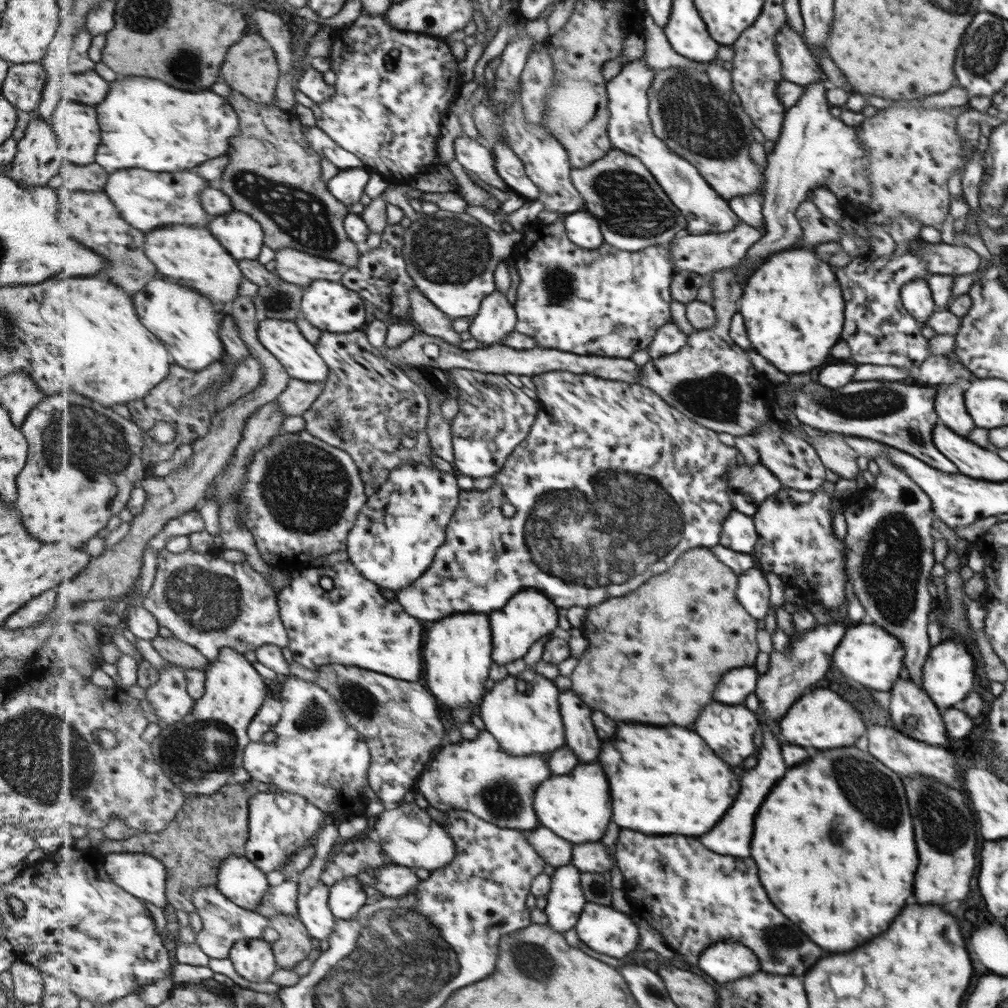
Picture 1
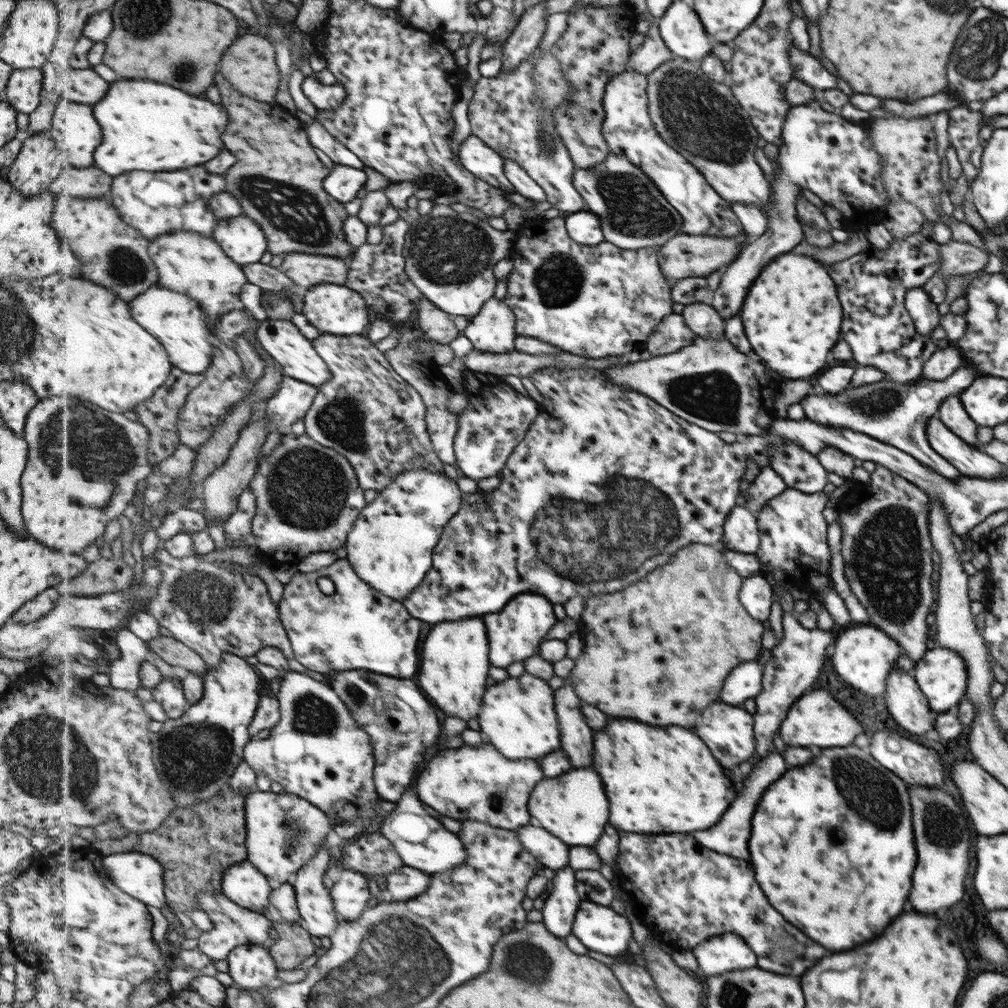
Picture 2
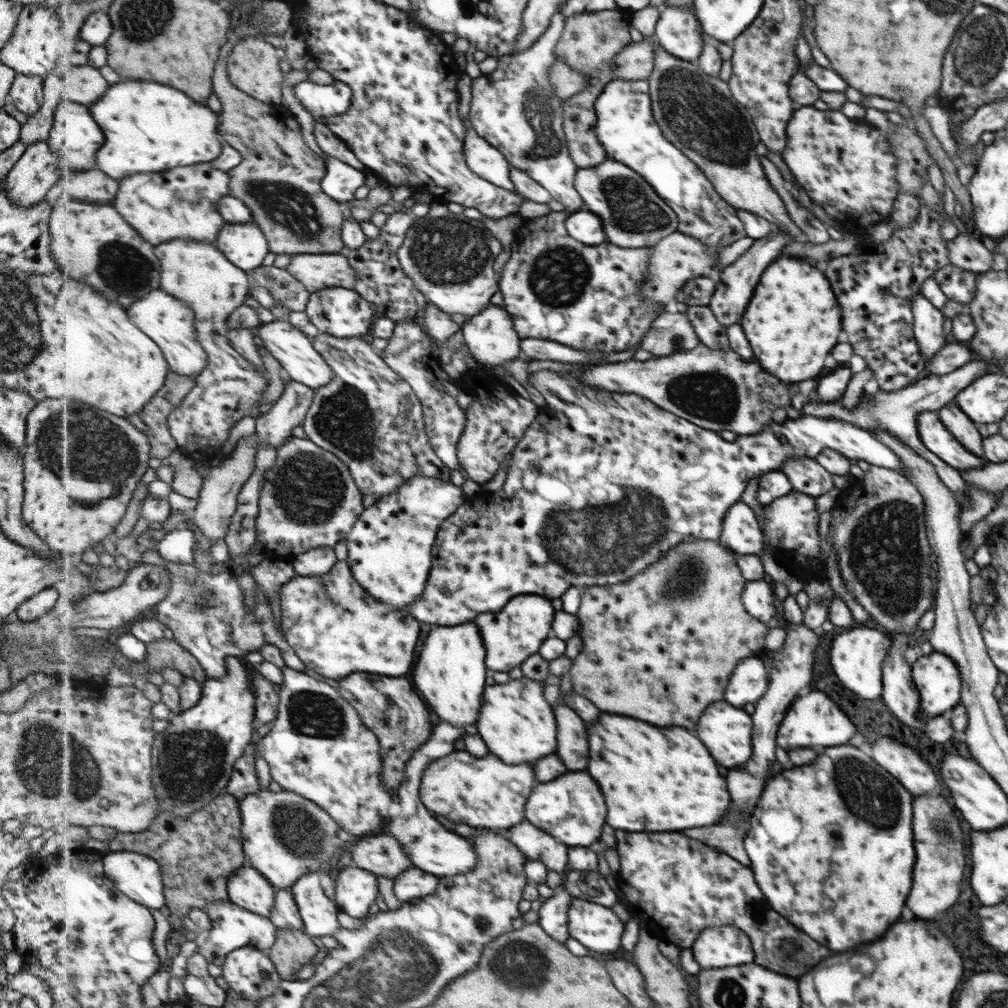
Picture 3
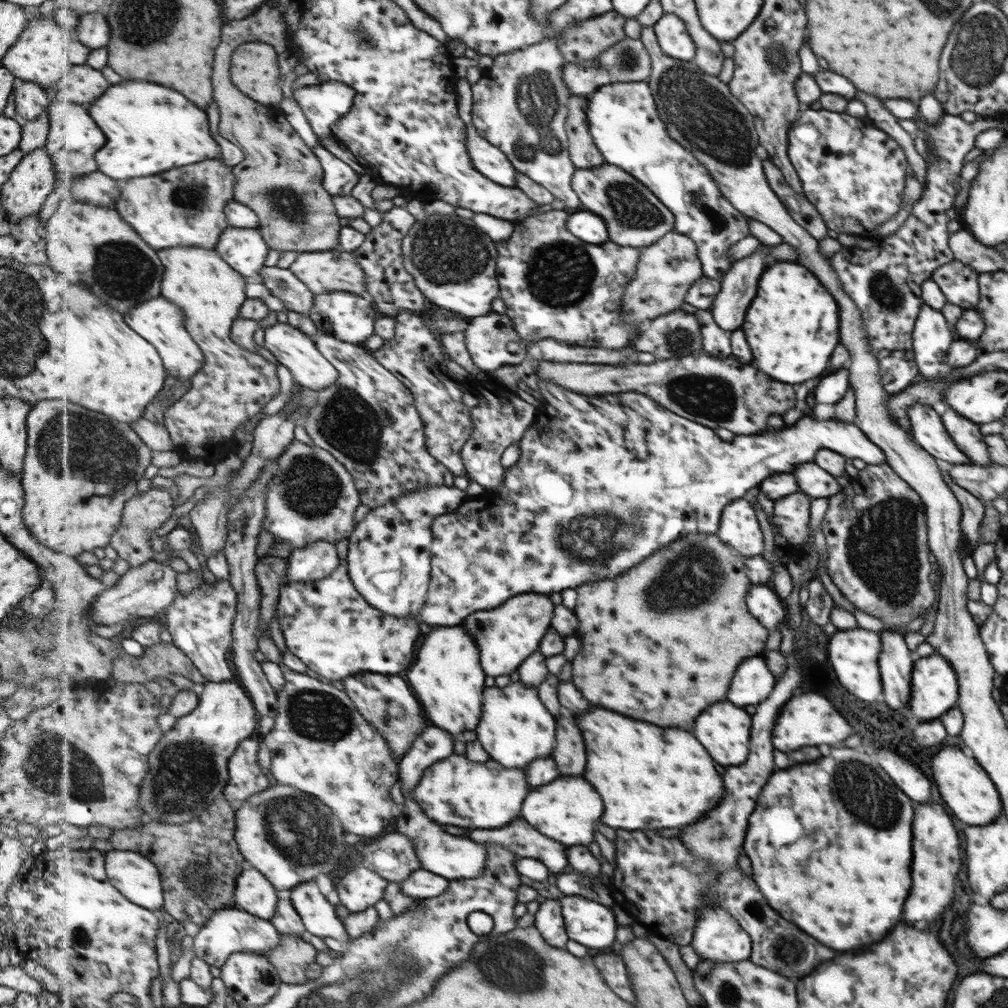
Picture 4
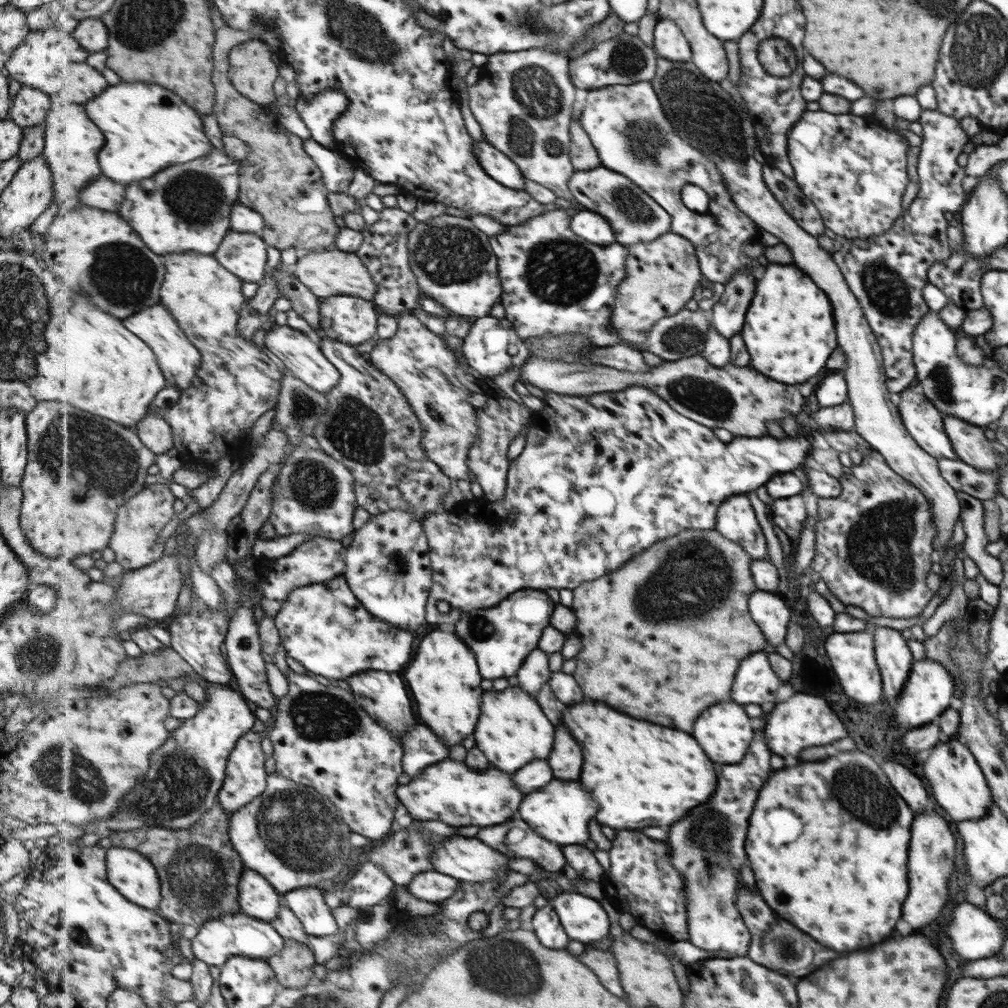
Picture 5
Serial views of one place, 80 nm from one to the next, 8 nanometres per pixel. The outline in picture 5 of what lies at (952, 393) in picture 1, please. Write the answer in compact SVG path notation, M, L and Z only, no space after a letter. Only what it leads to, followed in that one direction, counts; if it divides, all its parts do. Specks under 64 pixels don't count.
M953 415L943 416L944 430L956 451L957 459L980 471L997 467L996 455L983 435L984 428L965 422Z

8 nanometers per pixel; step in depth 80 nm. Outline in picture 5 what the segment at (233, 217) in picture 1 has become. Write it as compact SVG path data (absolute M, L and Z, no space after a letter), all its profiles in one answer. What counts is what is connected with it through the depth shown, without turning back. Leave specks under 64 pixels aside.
M231 230L214 256L243 282L260 285L269 270L268 248L261 234Z

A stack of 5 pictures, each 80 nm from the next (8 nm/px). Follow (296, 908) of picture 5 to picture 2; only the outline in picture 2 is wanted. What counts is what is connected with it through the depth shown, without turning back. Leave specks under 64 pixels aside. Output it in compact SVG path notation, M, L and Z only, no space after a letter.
M335 823L331 825L331 832L327 835L326 840L323 840L321 844L325 844L322 849L318 850L317 856L313 858L311 862L305 868L297 873L294 886L296 888L296 897L298 900L298 907L302 916L302 920L306 923L306 929L318 938L323 936L330 937L336 932L336 928L340 924L340 915L335 910L335 905L332 899L331 890L323 886L323 876L327 872L327 868L330 868L330 862L332 861L331 854L329 854L329 847L332 845L343 845L343 840L334 835L333 827Z

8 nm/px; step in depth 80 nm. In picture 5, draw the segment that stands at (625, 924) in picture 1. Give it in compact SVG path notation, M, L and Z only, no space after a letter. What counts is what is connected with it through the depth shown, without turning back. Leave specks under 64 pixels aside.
M565 892L549 900L557 908L567 934L583 944L601 942L611 932L611 920L597 899L581 893Z

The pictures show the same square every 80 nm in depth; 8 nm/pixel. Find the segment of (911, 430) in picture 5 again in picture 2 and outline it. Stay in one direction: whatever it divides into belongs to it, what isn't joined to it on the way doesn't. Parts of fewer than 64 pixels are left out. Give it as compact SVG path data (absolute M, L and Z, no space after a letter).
M937 416L926 424L926 434L932 449L952 463L961 475L991 480L1004 470L1002 463L953 434Z

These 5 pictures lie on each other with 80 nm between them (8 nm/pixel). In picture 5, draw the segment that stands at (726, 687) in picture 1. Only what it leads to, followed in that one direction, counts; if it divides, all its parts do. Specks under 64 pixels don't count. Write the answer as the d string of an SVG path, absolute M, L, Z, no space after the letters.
M762 651L750 654L745 657L745 662L740 662L739 669L735 674L735 681L731 688L731 701L738 705L745 704L765 704L765 702L773 702L775 700L775 690L783 681L779 679L773 670L769 667L767 657Z

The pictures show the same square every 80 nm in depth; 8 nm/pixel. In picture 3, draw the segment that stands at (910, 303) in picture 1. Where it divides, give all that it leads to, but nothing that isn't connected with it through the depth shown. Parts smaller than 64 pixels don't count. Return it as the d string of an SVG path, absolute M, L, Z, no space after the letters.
M917 294L913 302L914 321L912 333L916 343L920 347L920 353L924 358L925 368L931 364L931 360L945 344L950 340L949 336L943 336L943 312L933 307L928 300Z

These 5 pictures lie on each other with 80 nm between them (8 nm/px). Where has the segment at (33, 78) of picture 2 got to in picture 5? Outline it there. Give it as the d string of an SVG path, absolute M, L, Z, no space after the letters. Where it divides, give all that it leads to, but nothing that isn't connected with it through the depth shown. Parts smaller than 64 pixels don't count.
M21 85L15 97L11 99L7 117L22 129L43 126L49 105L49 96L39 89Z

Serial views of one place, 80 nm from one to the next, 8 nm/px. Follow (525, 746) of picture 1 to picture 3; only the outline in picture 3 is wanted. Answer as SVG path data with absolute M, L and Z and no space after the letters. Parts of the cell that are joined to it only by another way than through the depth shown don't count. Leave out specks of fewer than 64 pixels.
M525 676L504 684L487 686L485 706L481 714L479 734L489 744L491 752L497 754L503 762L523 764L539 760L547 754L557 752L557 720L554 707L545 698L545 688L541 681Z

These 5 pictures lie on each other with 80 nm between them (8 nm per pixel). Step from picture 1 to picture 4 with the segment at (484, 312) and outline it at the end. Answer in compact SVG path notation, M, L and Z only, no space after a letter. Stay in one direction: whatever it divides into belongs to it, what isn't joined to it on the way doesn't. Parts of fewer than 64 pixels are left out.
M492 311L487 316L470 319L469 326L464 333L468 351L483 374L491 374L501 366L521 364L525 357L529 358L527 341L521 338L514 322L507 314Z

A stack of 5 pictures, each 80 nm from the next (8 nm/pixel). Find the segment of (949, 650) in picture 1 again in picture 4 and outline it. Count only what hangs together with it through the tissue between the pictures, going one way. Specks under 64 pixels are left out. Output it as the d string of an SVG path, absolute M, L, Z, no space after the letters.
M941 655L918 657L912 670L912 700L906 709L921 722L941 718L957 698L957 681L953 666Z

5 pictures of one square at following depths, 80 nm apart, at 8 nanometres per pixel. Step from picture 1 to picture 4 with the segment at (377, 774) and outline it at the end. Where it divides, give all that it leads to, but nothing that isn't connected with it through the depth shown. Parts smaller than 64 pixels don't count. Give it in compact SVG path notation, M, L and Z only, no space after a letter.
M357 674L344 679L343 684L344 690L356 703L364 718L385 736L385 741L393 749L395 759L400 764L413 747L413 743L427 729L427 718L423 714L419 700L415 698L414 690L411 690L411 686L403 678L383 674Z

